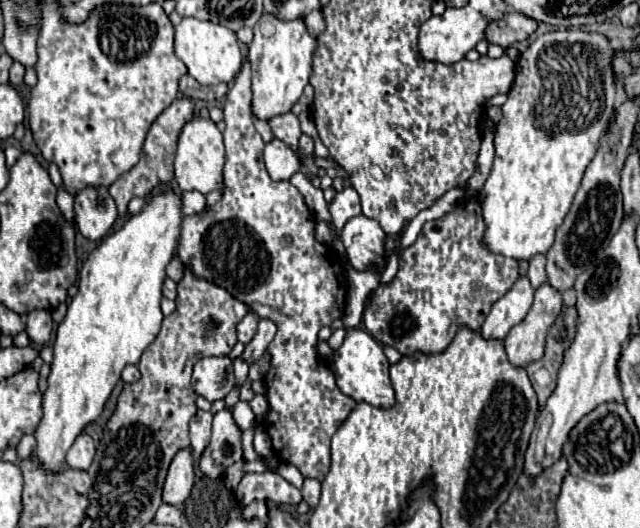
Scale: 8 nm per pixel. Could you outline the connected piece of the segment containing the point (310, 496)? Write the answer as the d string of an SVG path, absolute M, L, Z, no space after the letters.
M305 479L303 487L301 487L301 493L303 493L303 499L315 507L319 503L319 495L321 495L321 483L315 481L315 479Z

